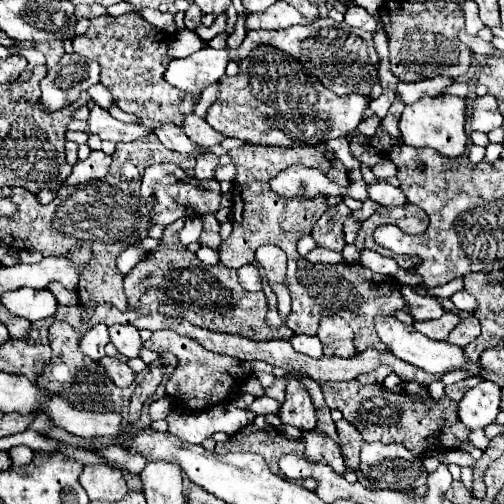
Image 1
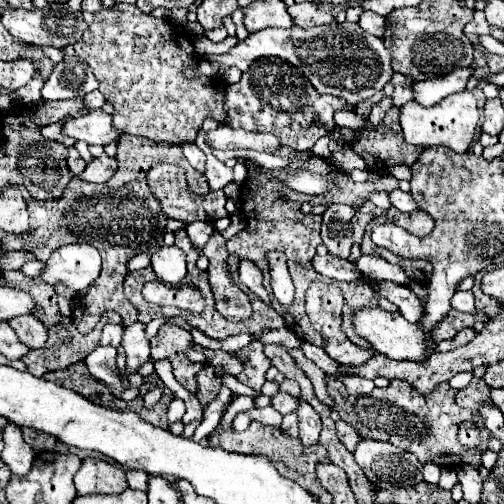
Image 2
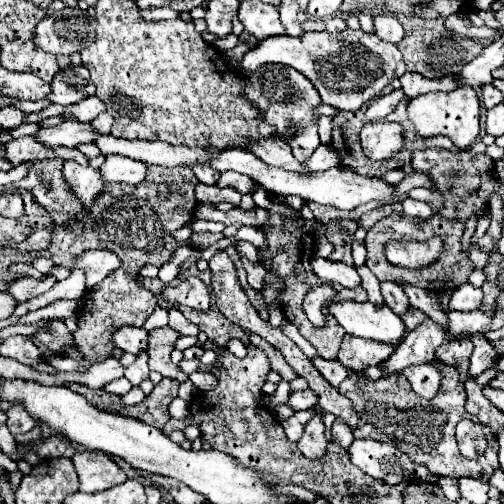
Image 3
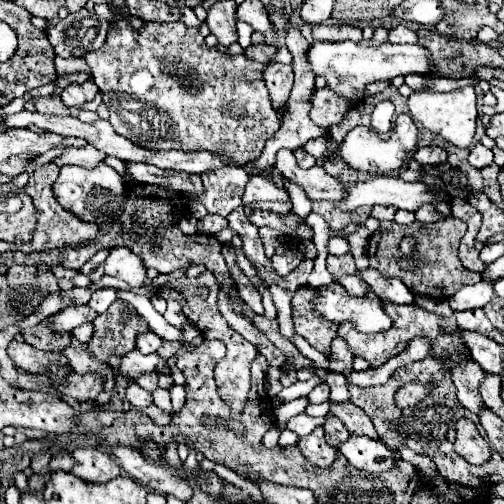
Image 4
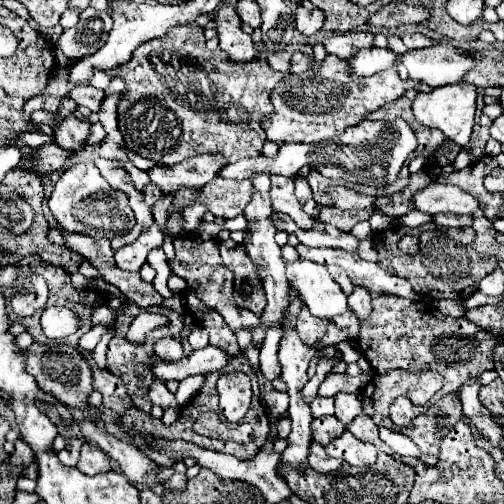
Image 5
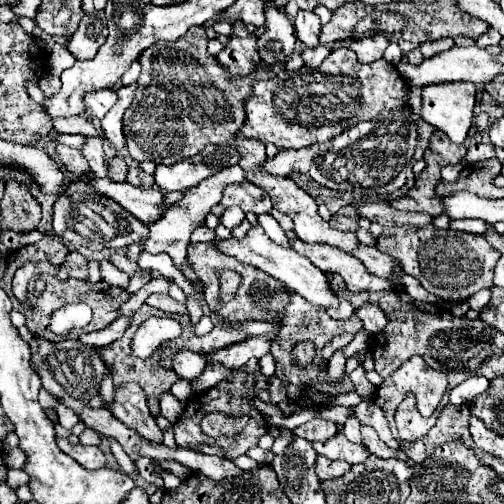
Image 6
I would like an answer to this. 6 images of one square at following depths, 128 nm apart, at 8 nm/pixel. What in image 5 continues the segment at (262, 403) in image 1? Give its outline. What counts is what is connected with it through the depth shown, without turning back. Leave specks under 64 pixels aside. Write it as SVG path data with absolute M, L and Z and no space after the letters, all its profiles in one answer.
M374 370L362 372L358 376L348 376L348 374L330 374L318 388L318 396L330 398L336 392L360 392L366 388L366 384L370 384L376 378Z

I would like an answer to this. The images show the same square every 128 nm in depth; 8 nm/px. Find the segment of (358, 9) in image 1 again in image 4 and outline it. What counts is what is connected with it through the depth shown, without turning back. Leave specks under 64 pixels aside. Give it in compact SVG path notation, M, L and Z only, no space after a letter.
M396 26L388 32L388 42L394 44L416 44L416 32L408 30L406 26Z

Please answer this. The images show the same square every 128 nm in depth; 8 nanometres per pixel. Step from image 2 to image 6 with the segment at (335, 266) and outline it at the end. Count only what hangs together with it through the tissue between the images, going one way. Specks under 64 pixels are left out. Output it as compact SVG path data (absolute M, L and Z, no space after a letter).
M368 302L368 304L360 306L360 310L356 310L356 316L362 320L364 330L368 330L370 334L382 332L384 324L388 322L388 318L386 318L384 312L380 310L380 306L374 304L374 302Z

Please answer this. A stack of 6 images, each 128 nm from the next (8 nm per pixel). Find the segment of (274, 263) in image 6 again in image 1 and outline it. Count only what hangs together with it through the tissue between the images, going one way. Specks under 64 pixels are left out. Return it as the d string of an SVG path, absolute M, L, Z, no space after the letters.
M378 316L376 320L376 332L380 336L380 340L390 348L390 352L416 366L416 368L422 368L424 372L430 372L430 374L442 374L442 372L452 372L452 370L464 370L464 372L470 372L472 376L480 376L480 372L484 368L480 368L480 362L472 364L468 360L468 356L464 356L464 348L462 346L454 346L454 344L448 344L448 342L438 342L438 340L430 340L428 336L420 334L414 330L414 326L404 326L400 320L396 320L394 316L388 316L388 318L382 318Z

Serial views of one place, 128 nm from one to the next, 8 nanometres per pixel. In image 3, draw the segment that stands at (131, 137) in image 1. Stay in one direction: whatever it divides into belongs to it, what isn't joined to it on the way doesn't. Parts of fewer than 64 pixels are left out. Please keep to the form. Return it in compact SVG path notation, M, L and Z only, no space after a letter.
M68 120L60 126L54 128L42 128L36 138L38 142L44 142L48 146L80 146L86 142L94 142L98 132L94 130L92 124L84 124L78 120Z

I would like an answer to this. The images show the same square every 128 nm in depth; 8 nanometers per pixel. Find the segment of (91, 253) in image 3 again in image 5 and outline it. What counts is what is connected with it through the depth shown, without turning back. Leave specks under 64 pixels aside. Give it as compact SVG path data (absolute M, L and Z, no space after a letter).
M152 224L152 228L146 234L140 234L132 244L126 244L120 250L116 250L114 262L120 270L140 272L148 252L158 246L162 246L162 230L156 224Z

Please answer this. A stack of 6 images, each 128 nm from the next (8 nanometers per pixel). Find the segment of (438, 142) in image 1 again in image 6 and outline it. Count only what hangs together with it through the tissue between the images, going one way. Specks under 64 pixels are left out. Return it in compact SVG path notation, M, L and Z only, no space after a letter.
M448 82L422 88L422 118L442 130L452 142L462 144L474 116L476 86L472 82Z

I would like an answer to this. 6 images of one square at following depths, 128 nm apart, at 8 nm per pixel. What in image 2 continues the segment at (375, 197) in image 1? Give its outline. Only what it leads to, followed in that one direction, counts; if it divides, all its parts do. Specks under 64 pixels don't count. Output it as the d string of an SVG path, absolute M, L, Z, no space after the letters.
M392 190L392 192L388 192L388 196L390 196L392 206L394 206L394 208L398 208L398 210L402 210L402 212L414 212L414 210L418 210L416 202L412 200L412 196L410 196L408 192Z

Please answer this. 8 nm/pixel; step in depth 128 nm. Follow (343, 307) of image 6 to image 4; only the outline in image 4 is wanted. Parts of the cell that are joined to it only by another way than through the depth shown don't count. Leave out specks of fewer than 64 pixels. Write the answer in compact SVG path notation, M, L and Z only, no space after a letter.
M342 338L332 342L332 356L330 356L330 370L342 372L348 381L350 373L353 371L354 356L348 344L344 344Z

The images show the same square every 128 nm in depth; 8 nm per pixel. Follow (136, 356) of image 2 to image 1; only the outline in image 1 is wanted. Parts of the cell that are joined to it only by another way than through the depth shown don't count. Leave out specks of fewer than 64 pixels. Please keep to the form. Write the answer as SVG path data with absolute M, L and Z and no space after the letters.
M114 324L108 328L112 344L126 356L126 358L136 358L140 348L142 348L142 338L134 326L126 324Z

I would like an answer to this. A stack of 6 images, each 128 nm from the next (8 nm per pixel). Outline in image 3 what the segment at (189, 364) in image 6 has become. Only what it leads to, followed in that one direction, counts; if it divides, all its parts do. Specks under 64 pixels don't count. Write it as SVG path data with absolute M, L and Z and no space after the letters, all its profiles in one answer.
M124 326L120 330L114 332L112 336L116 348L122 348L124 352L132 352L132 354L140 354L146 350L148 346L148 332L144 328L132 328L132 326Z

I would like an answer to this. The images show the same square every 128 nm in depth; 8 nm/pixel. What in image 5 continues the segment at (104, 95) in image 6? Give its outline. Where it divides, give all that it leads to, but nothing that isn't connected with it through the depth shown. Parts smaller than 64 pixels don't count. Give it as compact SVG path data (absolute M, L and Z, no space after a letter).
M82 84L82 86L76 86L72 92L70 92L70 98L76 102L76 106L84 106L92 112L98 112L100 108L100 102L104 98L104 92L102 90L96 90L92 88L90 84Z

